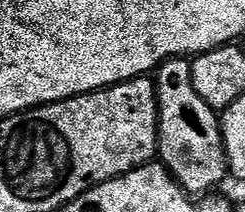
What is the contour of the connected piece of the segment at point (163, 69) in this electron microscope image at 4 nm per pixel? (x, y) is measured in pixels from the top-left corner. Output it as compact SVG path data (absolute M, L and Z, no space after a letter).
M175 56L159 65L153 73L155 93L159 103L159 151L158 159L164 168L170 172L171 177L182 186L188 194L211 194L223 179L228 179L229 169L227 155L223 149L223 125L221 116L216 109L210 108L197 94L193 86L193 70L191 60L182 56Z

